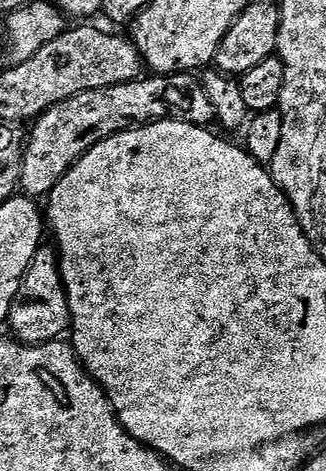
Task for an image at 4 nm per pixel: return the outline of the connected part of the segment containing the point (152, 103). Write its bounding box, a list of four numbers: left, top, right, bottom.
[20,72,213,198]

